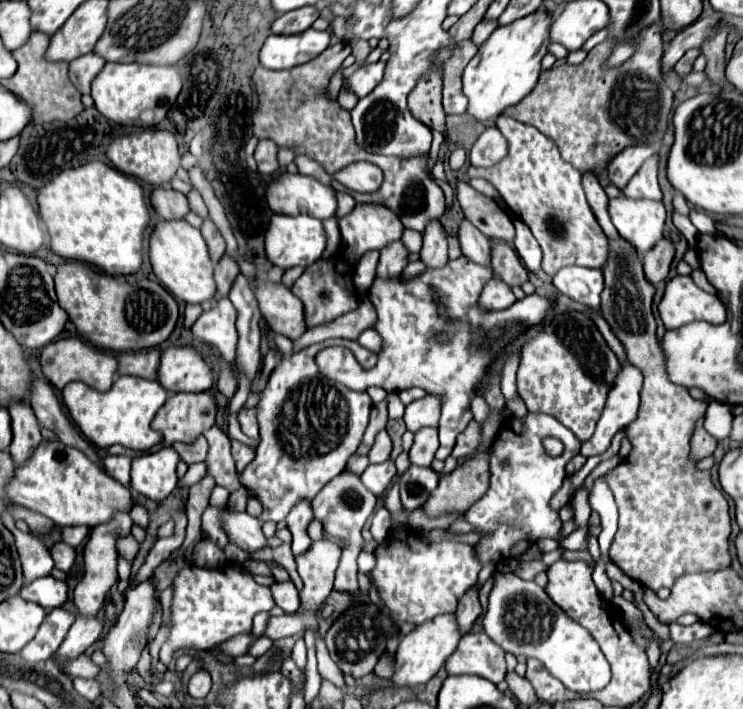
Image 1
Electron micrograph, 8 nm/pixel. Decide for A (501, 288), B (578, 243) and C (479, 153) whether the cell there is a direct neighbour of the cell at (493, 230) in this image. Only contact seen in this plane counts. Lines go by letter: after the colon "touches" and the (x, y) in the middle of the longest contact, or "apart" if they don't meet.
A: apart
B: touches (506, 209)
C: apart

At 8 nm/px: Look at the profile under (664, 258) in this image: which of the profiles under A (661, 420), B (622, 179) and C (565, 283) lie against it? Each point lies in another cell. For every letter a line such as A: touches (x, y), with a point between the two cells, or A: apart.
A: touches (645, 274)
B: apart
C: apart

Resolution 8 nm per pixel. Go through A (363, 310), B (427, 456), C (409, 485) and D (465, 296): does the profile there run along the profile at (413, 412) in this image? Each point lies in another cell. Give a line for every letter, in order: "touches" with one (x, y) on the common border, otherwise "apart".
A: apart
B: touches (424, 427)
C: apart
D: touches (439, 406)

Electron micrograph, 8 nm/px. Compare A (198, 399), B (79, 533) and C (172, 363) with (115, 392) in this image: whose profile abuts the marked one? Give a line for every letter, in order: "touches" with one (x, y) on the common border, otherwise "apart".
A: touches (154, 417)
B: apart
C: touches (162, 386)

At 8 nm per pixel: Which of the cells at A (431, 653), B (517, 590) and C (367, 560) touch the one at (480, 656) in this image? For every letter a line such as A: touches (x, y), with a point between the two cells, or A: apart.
A: touches (452, 651)
B: touches (494, 642)
C: apart

